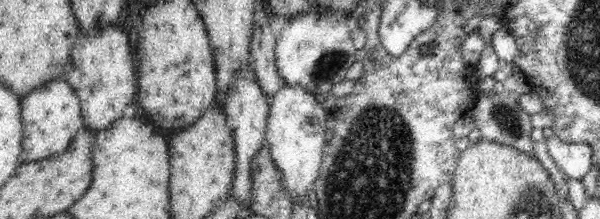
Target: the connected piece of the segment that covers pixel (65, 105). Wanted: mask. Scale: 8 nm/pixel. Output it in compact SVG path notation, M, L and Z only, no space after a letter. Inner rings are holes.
M64 76L30 91L28 96L22 99L21 115L23 124L21 163L38 162L64 152L72 138L84 127L78 96Z

